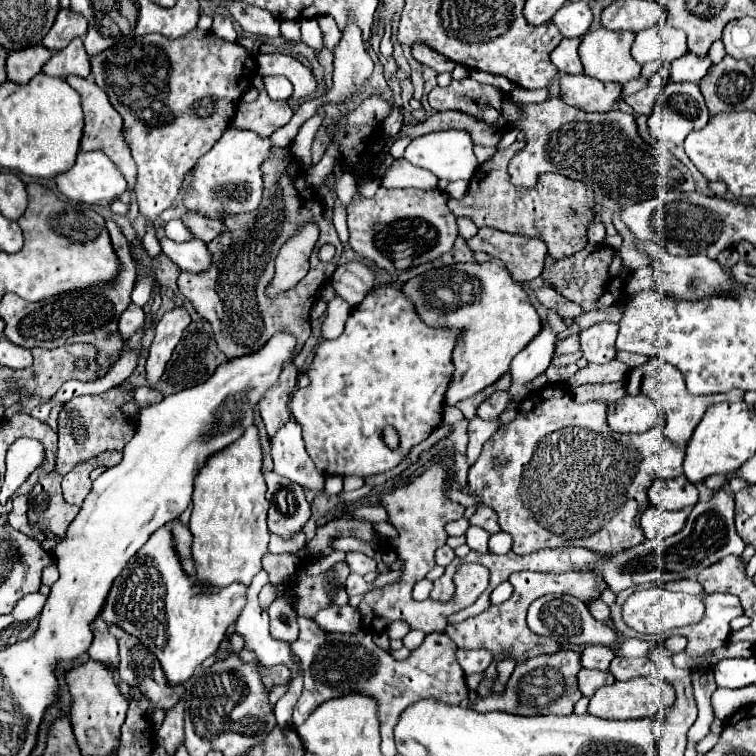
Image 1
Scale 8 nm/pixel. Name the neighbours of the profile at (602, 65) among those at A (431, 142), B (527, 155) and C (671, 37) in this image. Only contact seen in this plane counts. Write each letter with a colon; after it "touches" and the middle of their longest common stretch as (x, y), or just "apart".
A: apart
B: apart
C: touches (631, 53)

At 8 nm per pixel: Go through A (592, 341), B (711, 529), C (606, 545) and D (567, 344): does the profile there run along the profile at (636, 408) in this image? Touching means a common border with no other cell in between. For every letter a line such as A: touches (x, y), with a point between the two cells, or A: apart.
A: apart
B: apart
C: touches (619, 431)
D: apart

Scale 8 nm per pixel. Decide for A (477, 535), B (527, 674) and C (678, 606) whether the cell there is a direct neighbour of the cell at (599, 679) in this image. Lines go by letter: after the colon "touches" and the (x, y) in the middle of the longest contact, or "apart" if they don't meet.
A: apart
B: touches (577, 683)
C: apart

